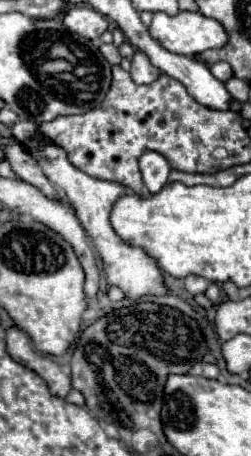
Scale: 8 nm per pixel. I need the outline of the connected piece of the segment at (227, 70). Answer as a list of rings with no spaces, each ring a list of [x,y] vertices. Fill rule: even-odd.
[[[217,62],[217,64],[213,64],[213,66],[211,66],[211,74],[213,74],[217,80],[221,80],[221,82],[233,76],[231,66],[229,66],[227,62]]]

